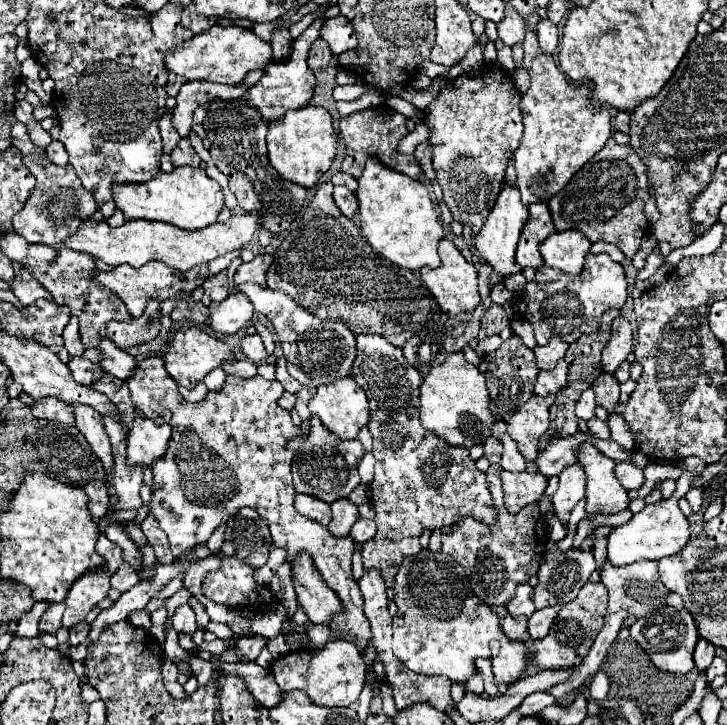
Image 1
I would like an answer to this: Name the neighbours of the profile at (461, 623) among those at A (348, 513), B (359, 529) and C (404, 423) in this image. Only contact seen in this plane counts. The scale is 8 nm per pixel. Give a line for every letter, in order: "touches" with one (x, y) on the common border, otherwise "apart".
A: apart
B: apart
C: touches (401, 563)

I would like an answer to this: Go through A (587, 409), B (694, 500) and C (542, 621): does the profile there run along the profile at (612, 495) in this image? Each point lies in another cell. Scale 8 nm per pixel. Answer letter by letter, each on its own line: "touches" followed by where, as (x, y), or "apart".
A: apart
B: apart
C: apart

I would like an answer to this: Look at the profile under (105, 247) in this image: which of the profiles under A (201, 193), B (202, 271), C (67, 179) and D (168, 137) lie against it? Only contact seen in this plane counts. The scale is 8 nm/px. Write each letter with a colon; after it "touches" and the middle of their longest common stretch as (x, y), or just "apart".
A: touches (171, 223)
B: touches (163, 262)
C: touches (76, 230)
D: apart

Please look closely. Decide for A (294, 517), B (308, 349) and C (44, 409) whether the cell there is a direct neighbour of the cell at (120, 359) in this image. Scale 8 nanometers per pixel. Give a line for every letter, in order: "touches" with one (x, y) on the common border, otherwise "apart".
A: touches (132, 370)
B: apart
C: apart

